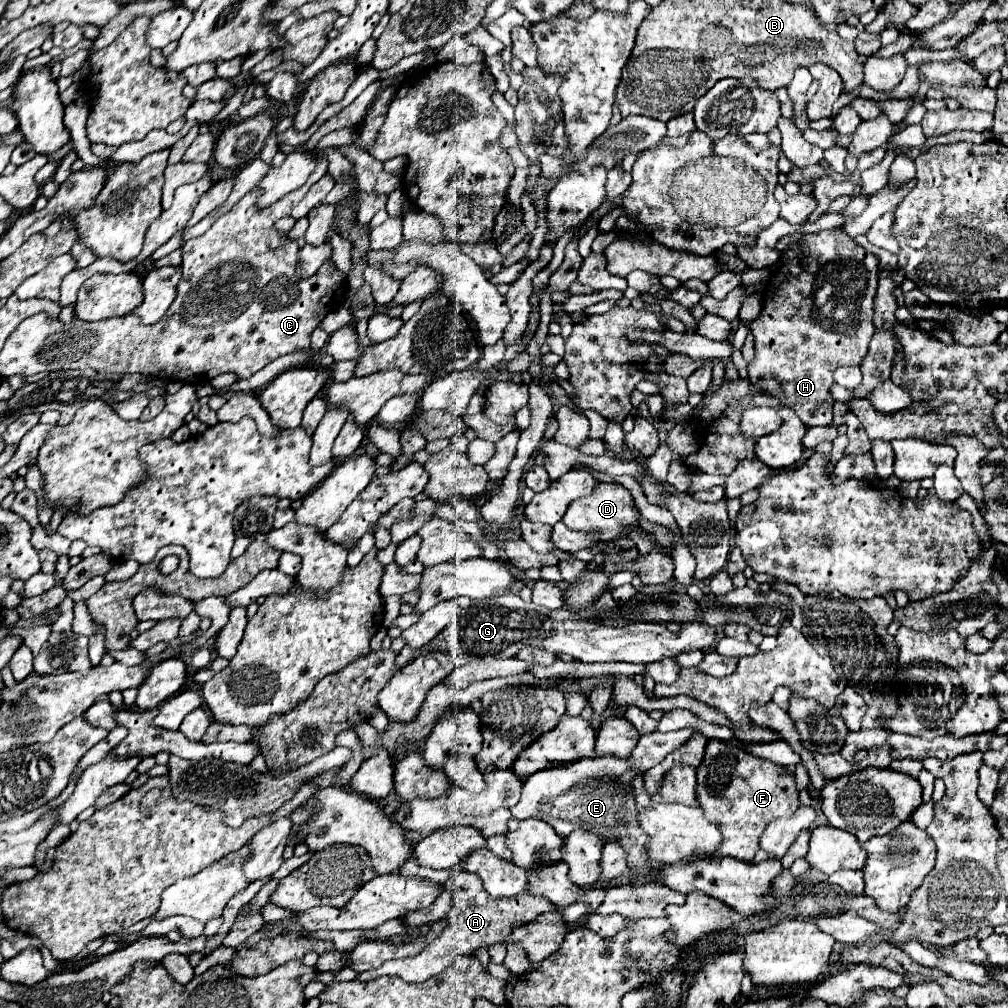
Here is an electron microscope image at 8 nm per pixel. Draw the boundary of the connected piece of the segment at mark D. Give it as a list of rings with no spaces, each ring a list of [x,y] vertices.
[[[601,482],[591,496],[579,498],[579,500],[569,504],[569,508],[567,508],[565,516],[563,516],[563,524],[567,528],[571,528],[571,530],[583,530],[583,532],[601,530],[601,540],[609,542],[609,540],[615,540],[615,538],[623,536],[621,528],[639,526],[639,518],[641,518],[639,508],[637,508],[631,492],[625,486]]]

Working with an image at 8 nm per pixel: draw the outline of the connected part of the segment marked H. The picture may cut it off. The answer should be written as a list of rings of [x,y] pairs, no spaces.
[[[821,230],[815,234],[807,234],[803,236],[799,242],[789,244],[785,248],[785,254],[781,258],[779,268],[769,276],[767,284],[765,284],[765,292],[763,292],[763,310],[761,314],[751,322],[751,332],[755,336],[755,358],[747,364],[749,370],[749,380],[753,386],[761,388],[765,394],[777,398],[781,402],[781,406],[789,406],[791,410],[795,410],[797,416],[801,416],[801,421],[807,427],[827,426],[831,424],[833,418],[833,400],[829,396],[829,388],[833,384],[833,372],[839,366],[859,366],[861,360],[865,358],[867,350],[869,350],[869,342],[871,336],[875,332],[873,326],[873,300],[877,294],[877,274],[879,274],[879,258],[871,252],[867,252],[863,246],[859,246],[855,242],[855,238],[847,236],[847,232],[843,230]]]

